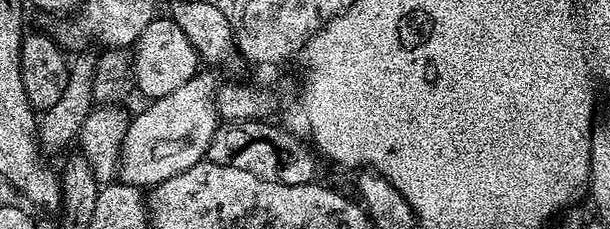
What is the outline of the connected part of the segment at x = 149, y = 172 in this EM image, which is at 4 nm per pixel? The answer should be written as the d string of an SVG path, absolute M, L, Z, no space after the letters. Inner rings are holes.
M208 69L201 70L186 85L147 104L145 111L131 116L120 146L119 182L151 189L156 184L190 169L207 156L208 146L218 126L216 89L218 80Z

